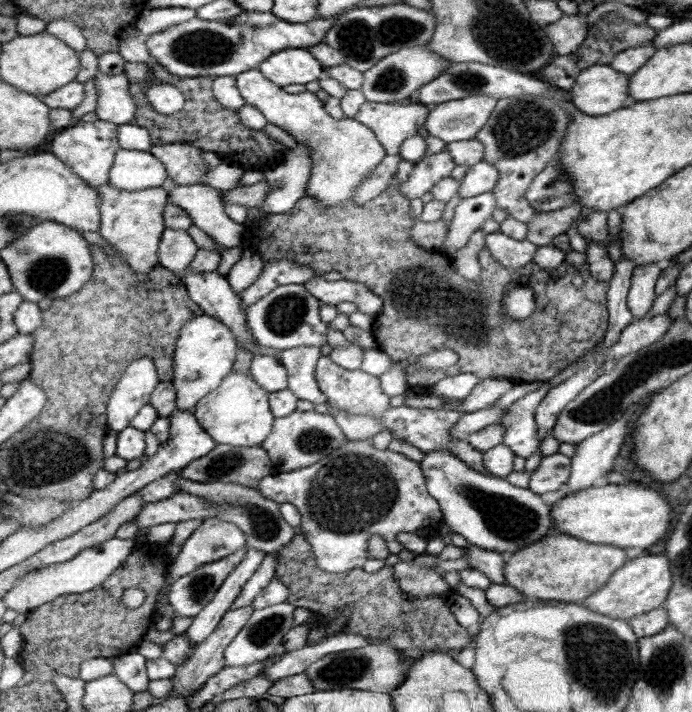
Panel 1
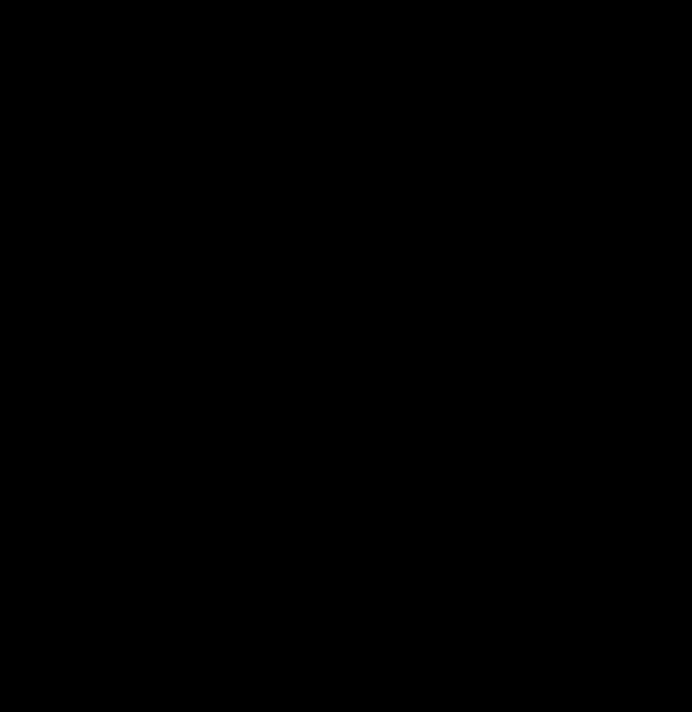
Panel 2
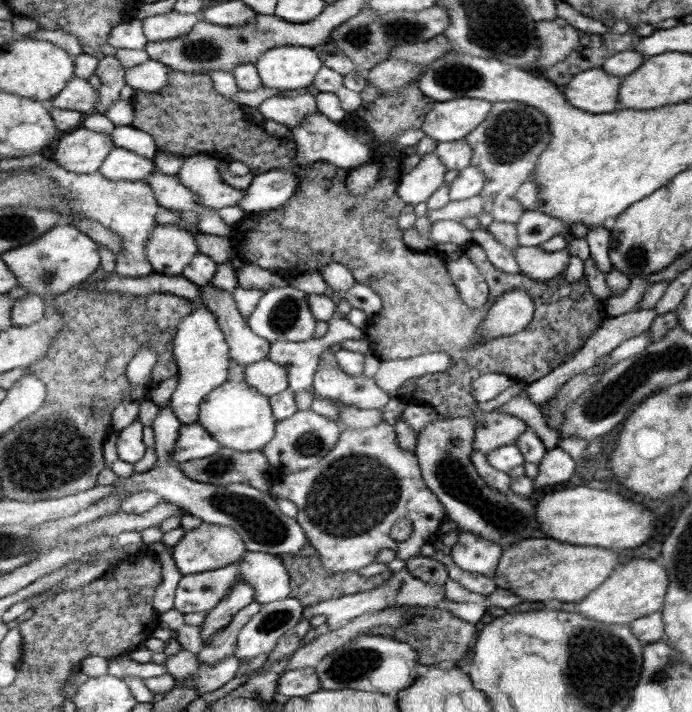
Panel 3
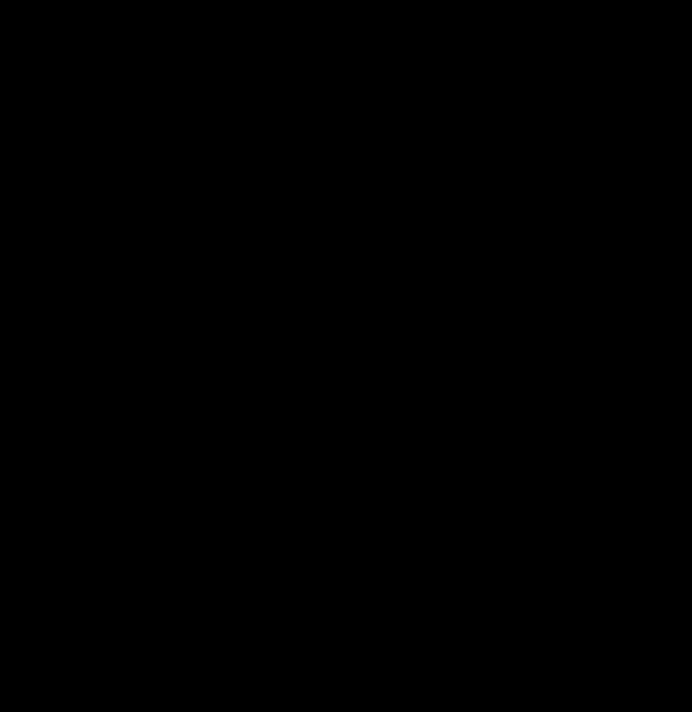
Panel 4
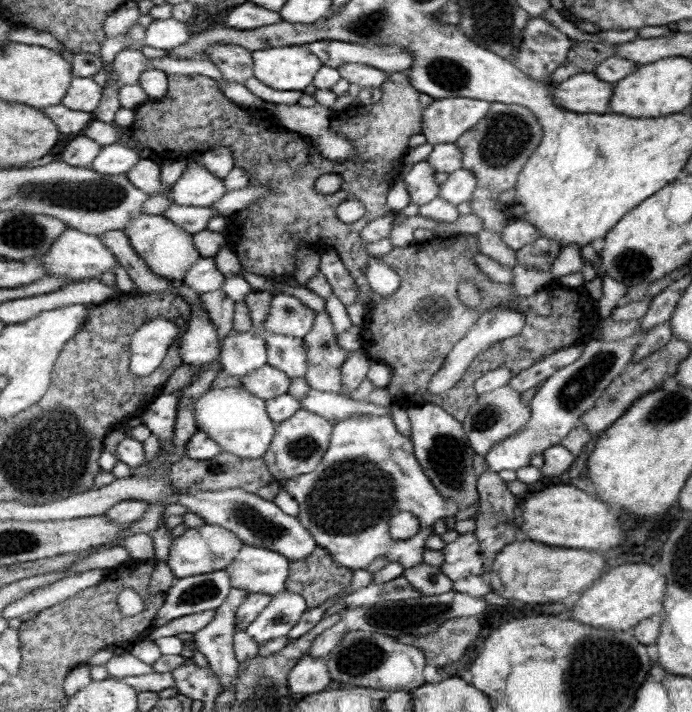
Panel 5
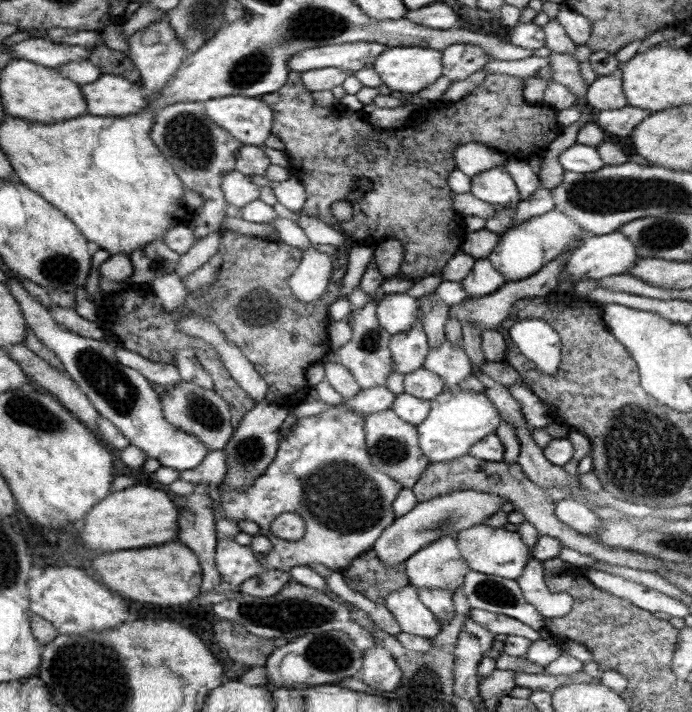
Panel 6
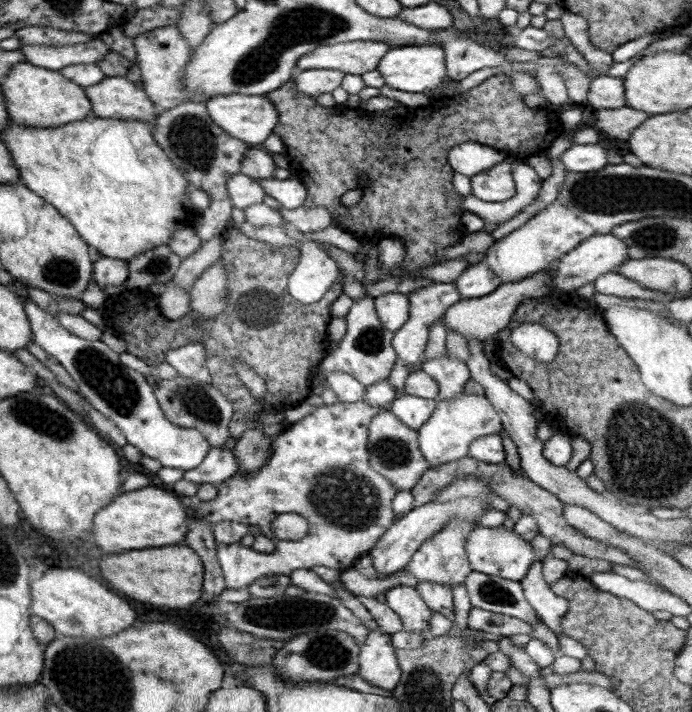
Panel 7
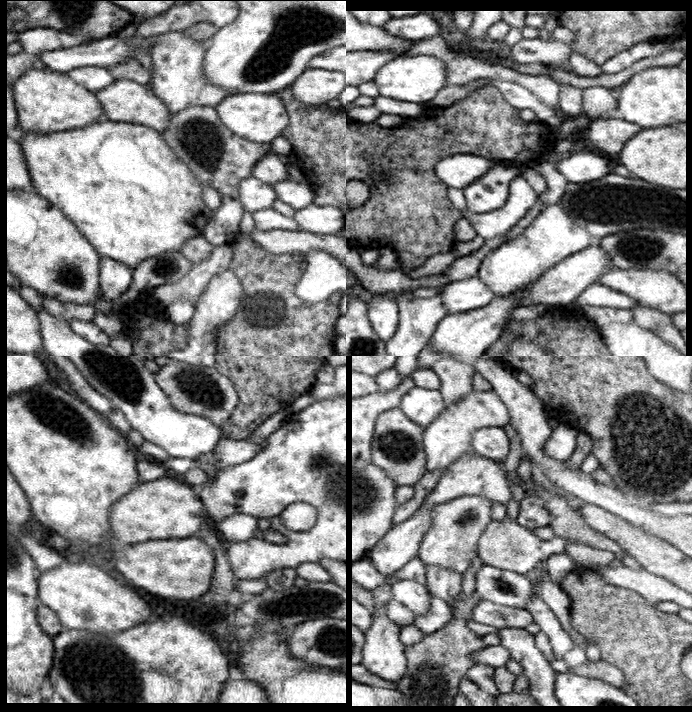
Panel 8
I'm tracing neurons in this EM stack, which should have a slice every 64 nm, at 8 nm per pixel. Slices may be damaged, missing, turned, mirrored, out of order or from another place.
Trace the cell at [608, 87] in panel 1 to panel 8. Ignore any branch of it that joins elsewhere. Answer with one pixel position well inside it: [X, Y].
[123, 101]

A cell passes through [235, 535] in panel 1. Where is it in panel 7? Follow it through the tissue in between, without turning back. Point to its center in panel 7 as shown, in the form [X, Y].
[501, 553]

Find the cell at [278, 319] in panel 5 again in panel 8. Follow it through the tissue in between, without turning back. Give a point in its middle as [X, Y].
[382, 314]

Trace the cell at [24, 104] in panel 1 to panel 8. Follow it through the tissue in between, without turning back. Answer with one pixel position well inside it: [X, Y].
[672, 157]

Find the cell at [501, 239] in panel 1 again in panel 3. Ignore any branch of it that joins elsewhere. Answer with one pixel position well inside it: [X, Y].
[502, 259]

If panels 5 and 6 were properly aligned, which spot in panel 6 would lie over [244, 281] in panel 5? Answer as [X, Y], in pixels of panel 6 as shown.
[447, 281]

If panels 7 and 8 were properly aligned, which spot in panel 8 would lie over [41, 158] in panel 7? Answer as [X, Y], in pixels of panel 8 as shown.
[48, 159]

